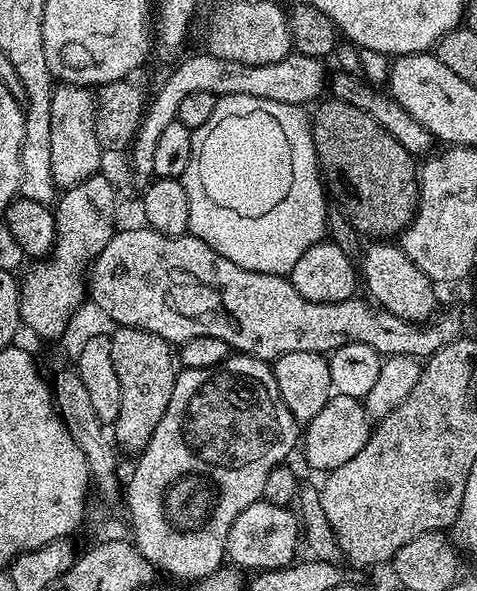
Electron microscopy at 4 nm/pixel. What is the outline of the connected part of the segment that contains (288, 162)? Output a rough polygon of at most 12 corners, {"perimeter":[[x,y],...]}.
{"perimeter":[[226,95],[192,130],[191,236],[291,274],[330,201],[310,117]]}

